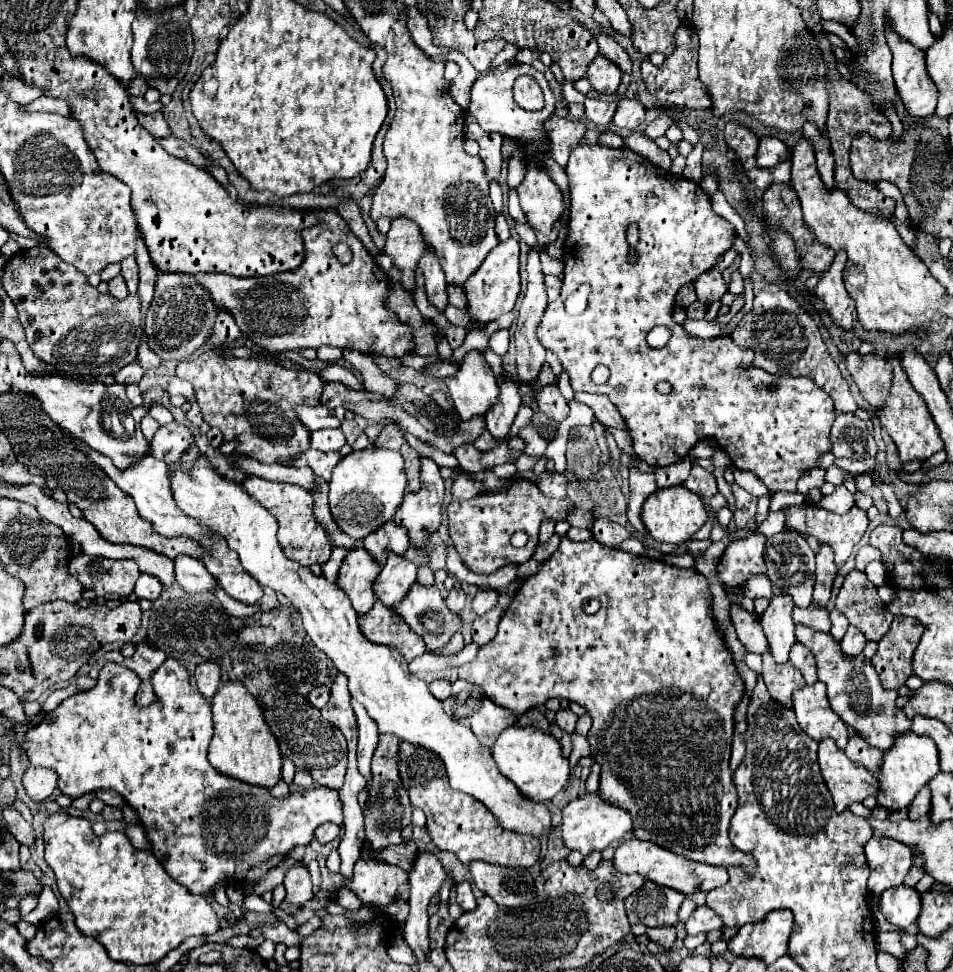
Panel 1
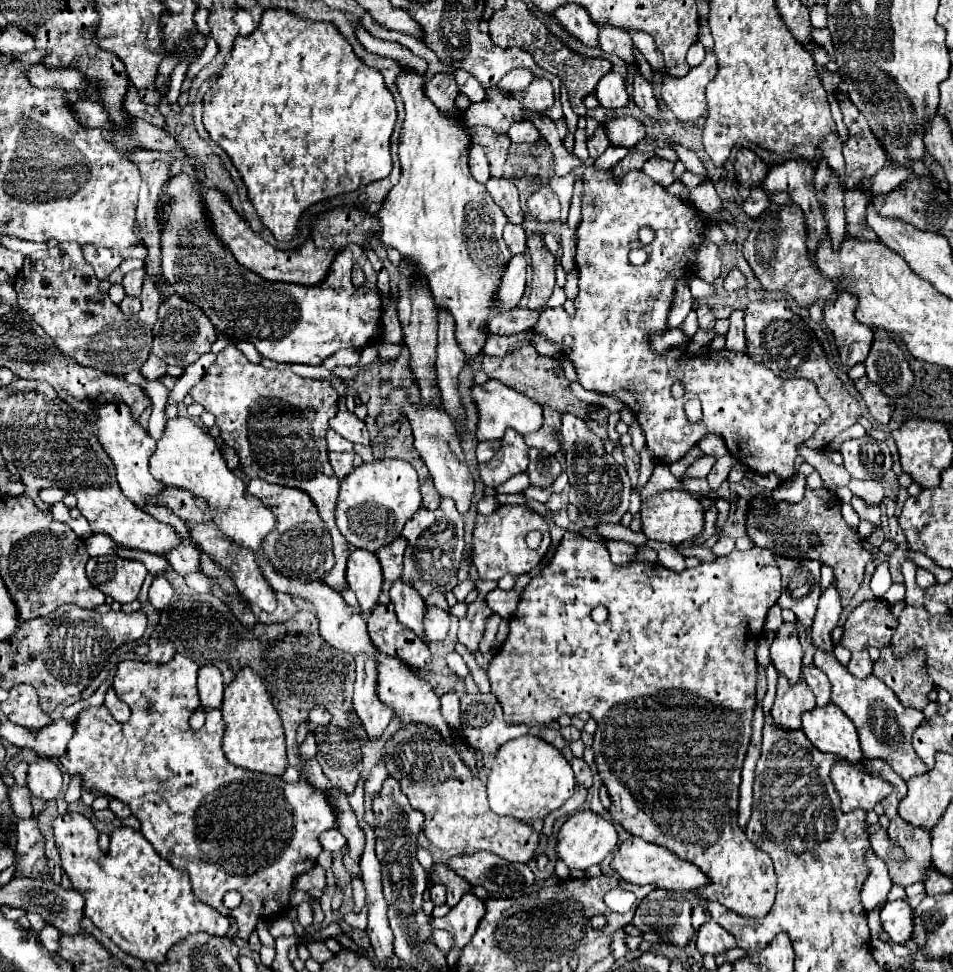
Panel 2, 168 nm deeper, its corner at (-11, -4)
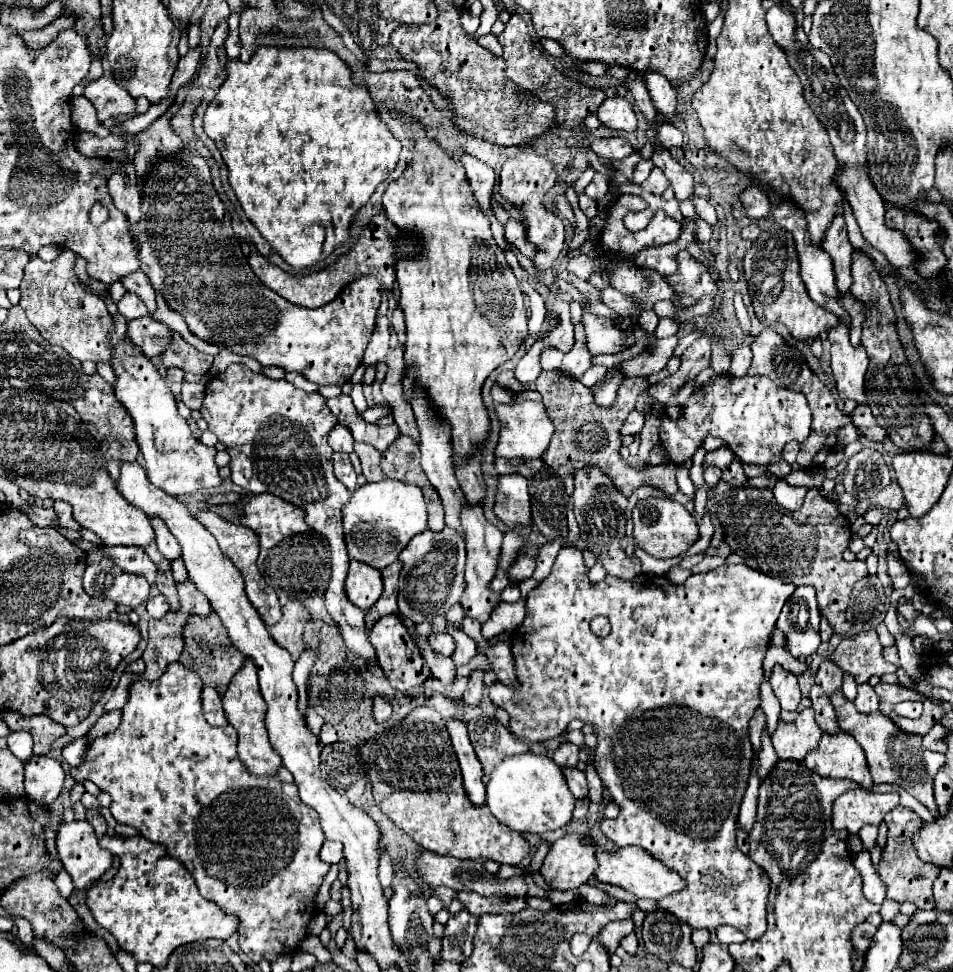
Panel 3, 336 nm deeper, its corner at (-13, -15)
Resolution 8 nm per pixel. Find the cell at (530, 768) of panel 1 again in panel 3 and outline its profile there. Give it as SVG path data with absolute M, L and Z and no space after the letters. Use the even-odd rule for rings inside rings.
M534 752L504 758L492 772L490 782L486 784L486 792L486 804L490 812L496 816L498 822L516 832L542 834L562 828L570 822L576 802L562 776L560 766L556 766L554 760Z

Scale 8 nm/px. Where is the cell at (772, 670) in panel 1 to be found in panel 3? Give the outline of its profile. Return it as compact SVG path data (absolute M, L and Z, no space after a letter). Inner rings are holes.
M810 706L800 710L794 722L780 720L776 732L772 734L772 744L780 758L802 762L810 750L818 748L820 736L822 736L822 730L818 728L814 718L814 708Z

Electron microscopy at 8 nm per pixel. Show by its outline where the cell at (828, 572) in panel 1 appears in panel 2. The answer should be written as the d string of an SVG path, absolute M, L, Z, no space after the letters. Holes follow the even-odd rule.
M832 583L826 589L826 593L822 593L822 597L820 597L818 611L816 611L816 617L814 617L814 623L812 623L812 631L810 631L810 637L812 637L812 643L814 643L816 649L822 649L826 653L834 651L830 631L836 627L840 611L842 611L842 605L840 605L840 599L838 599L836 585Z

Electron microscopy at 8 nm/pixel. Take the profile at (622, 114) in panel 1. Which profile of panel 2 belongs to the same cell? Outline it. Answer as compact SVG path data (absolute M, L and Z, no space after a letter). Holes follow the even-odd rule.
M630 117L612 119L604 125L604 129L610 145L626 147L626 149L632 149L646 135L644 125L638 119L630 119Z

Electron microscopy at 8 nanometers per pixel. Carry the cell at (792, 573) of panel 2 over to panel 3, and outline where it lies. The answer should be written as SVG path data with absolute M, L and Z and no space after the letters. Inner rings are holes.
M798 586L784 604L776 626L786 634L786 648L792 656L810 656L820 646L820 610L812 586Z

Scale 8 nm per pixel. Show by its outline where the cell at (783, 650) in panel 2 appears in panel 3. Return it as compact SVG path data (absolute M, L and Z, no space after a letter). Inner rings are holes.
M776 664L772 668L770 684L772 684L772 690L774 690L776 698L780 700L782 710L796 712L798 706L800 706L800 688L798 688L796 674L792 674L790 670L786 670L780 664Z

